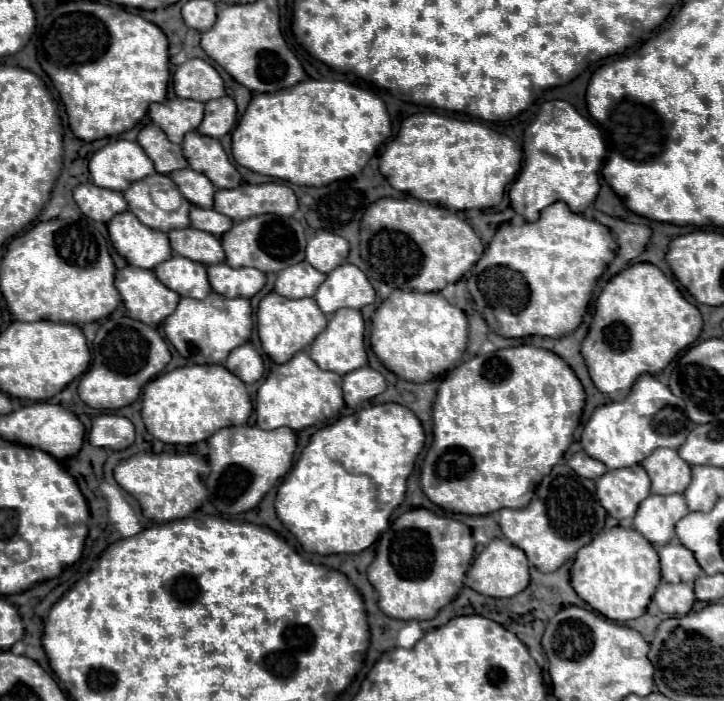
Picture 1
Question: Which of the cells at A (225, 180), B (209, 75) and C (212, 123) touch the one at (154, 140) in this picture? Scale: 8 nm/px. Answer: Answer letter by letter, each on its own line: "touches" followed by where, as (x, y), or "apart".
A: touches (184, 155)
B: apart
C: apart

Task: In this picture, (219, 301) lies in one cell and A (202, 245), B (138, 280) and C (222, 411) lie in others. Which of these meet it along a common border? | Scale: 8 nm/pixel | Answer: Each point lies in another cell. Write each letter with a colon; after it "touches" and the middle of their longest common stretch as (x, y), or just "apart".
A: apart
B: touches (170, 314)
C: touches (205, 364)

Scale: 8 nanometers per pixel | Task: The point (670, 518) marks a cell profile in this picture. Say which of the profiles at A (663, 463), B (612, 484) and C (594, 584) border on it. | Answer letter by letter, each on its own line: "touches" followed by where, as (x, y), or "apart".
A: touches (667, 494)
B: touches (643, 500)
C: touches (645, 538)

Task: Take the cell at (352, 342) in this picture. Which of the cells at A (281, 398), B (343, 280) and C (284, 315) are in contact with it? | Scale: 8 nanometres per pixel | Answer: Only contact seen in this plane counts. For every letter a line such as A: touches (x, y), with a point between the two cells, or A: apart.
A: touches (320, 367)
B: touches (343, 308)
C: touches (318, 333)

